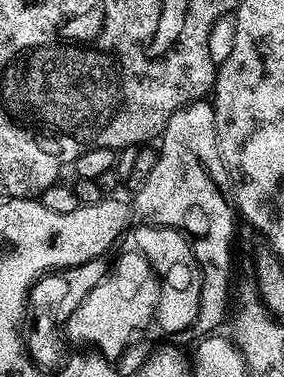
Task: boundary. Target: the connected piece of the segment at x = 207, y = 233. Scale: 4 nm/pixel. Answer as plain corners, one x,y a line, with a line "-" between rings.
209,100
194,101
186,108
176,111
172,119
168,119
166,129
157,146
155,165
148,175
144,187
132,197
132,209
142,216
141,220
148,225
163,225
169,229
180,229
190,238
194,253
202,253
202,261
210,257
210,261
226,261
226,245
232,249
236,245
234,236
234,217
236,209
228,196
231,188
230,174
226,172
226,164
222,161
220,147
216,139
216,115
214,106

